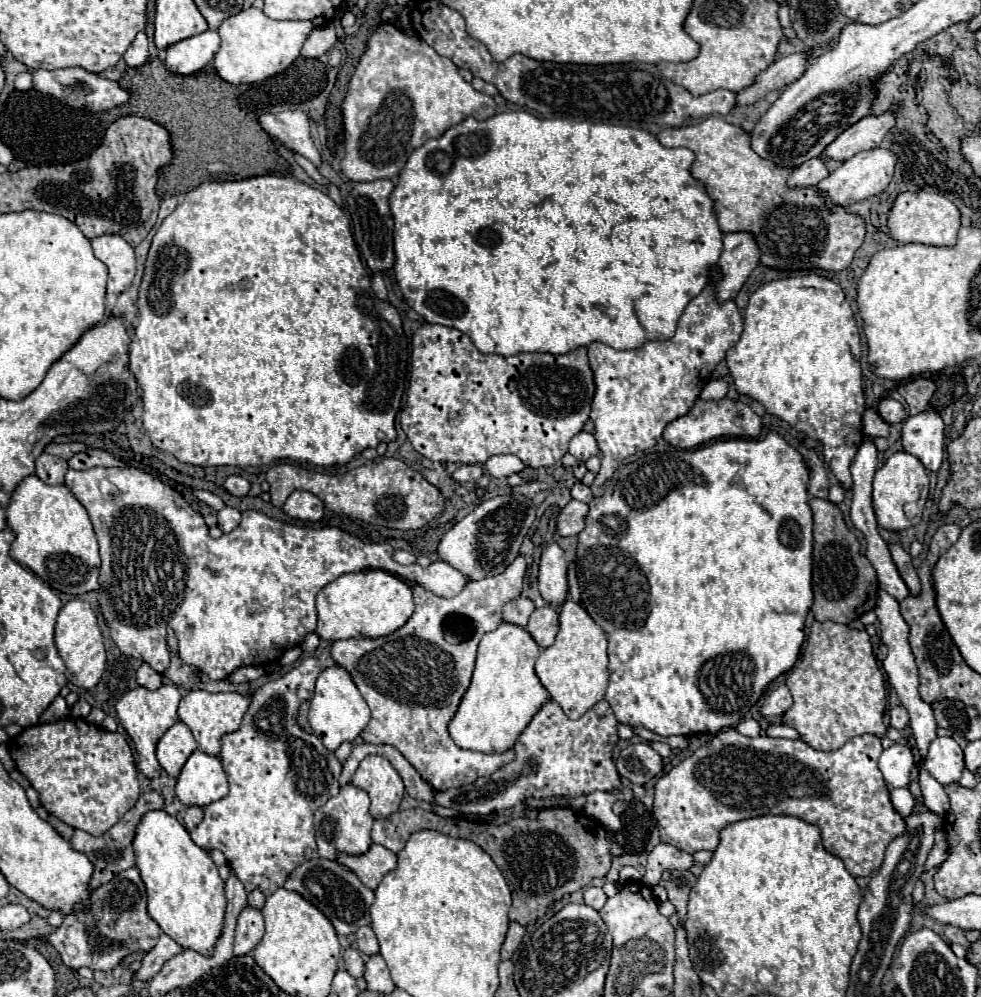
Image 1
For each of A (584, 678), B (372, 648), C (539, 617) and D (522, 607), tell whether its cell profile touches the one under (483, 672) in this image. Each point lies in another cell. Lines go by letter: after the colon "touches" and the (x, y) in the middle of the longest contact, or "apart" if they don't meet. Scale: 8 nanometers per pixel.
A: touches (537, 675)
B: touches (461, 700)
C: touches (533, 638)
D: touches (513, 623)

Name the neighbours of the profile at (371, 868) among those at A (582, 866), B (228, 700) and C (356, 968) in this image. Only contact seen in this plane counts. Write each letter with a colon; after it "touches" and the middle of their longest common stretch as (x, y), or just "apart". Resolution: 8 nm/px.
A: touches (385, 847)
B: apart
C: apart

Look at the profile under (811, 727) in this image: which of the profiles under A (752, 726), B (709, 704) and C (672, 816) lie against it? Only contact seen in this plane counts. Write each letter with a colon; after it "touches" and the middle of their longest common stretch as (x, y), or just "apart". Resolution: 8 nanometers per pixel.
A: apart
B: touches (795, 662)
C: touches (841, 745)

